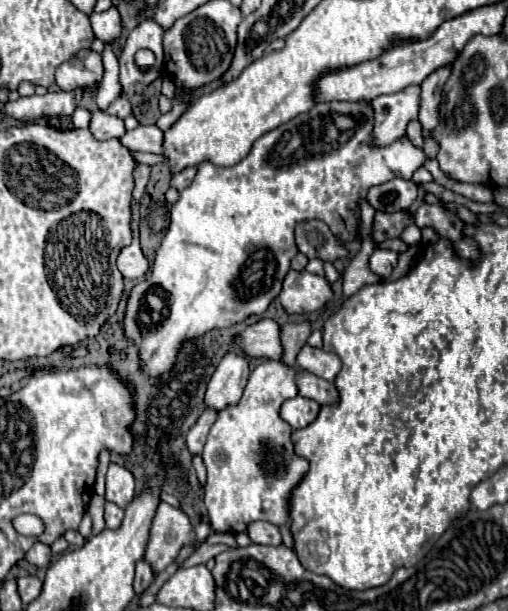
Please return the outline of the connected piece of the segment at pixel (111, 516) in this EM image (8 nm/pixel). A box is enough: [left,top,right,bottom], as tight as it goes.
[104,501,124,529]

